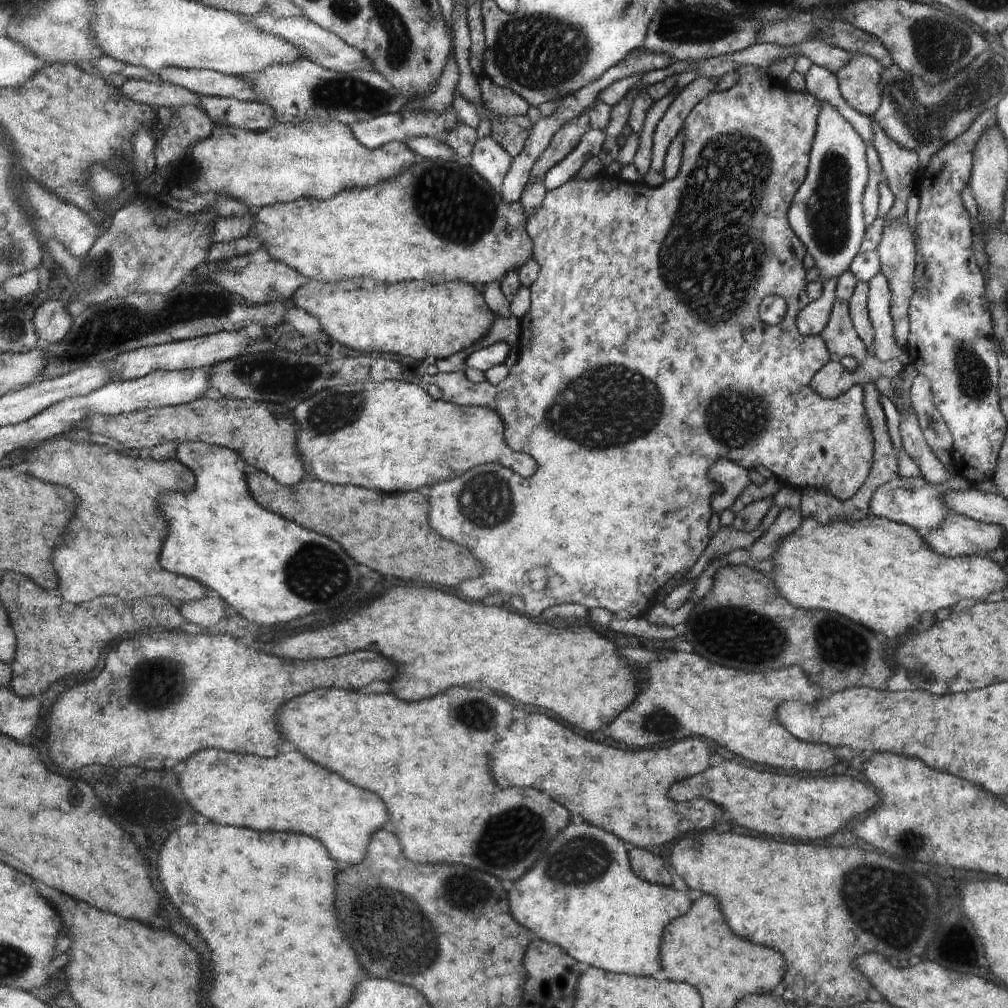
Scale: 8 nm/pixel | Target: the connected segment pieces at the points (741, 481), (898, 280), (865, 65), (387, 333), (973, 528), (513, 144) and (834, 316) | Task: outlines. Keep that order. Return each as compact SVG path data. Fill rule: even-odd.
M727 459L716 462L708 476L718 482L718 492L710 500L711 509L718 516L726 508L730 509L734 501L751 483L748 471L738 463L728 461Z
M893 221L886 225L882 240L877 249L879 261L881 262L881 273L886 276L891 285L894 294L894 304L892 305L892 318L894 324L895 338L898 340L900 347L906 346L906 341L909 335L909 306L911 296L915 293L913 283L913 274L915 269L915 240L911 233L911 228L906 221Z
M852 53L850 60L835 72L842 98L855 111L871 117L881 105L879 84L882 81L883 70L882 63L868 53Z
M356 278L348 282L336 281L323 283L309 280L303 284L293 296L296 307L304 309L310 316L320 321L330 338L330 342L342 345L344 349L360 350L362 352L394 352L402 356L410 356L422 362L426 356L448 358L455 352L460 352L472 346L481 338L491 333L495 325L495 315L487 305L483 294L466 282L448 282L430 286L426 282L400 282L400 284L374 284L370 278Z
M952 513L943 525L923 539L932 550L948 557L967 557L976 550L990 552L1003 543L1003 526L978 522L969 516Z
M484 102L481 104L483 114L492 123L492 136L496 141L500 143L504 150L507 150L509 154L514 158L518 156L518 153L524 148L526 139L531 135L533 122L530 120L528 115L498 115L494 116L493 110Z
M836 299L826 328L820 333L832 361L852 356L859 364L867 357L867 348L858 336L849 313L849 304Z

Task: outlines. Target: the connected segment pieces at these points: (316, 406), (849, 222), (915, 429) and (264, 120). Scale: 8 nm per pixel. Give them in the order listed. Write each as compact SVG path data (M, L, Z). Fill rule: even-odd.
M355 382L324 388L292 409L299 433L299 453L308 474L332 484L356 484L370 490L410 492L432 486L436 480L462 476L466 470L486 462L500 462L518 474L532 476L538 470L537 460L529 454L514 452L506 441L503 419L490 407L458 406L453 402L434 400L428 391L414 382Z
M821 103L817 118L817 131L811 144L807 175L802 186L797 188L788 210L788 220L796 236L804 243L806 252L812 255L815 267L820 272L820 280L840 276L852 264L864 240L865 222L863 219L863 192L869 177L866 143L854 127L828 103Z
M914 413L900 414L899 430L902 446L920 468L922 478L933 485L946 482L950 478L950 474L926 442L917 415Z
M200 96L205 110L210 113L218 127L261 131L278 123L275 110L269 104L246 102L234 97Z

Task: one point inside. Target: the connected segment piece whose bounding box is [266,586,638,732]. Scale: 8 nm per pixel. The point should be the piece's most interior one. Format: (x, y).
(439, 640)

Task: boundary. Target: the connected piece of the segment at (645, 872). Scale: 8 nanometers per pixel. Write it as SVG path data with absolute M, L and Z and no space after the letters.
M632 848L628 852L628 856L630 856L630 866L636 876L656 882L656 884L664 884L664 886L674 884L672 874L668 872L668 868L664 866L660 856L652 854L648 850L642 850L642 848Z

